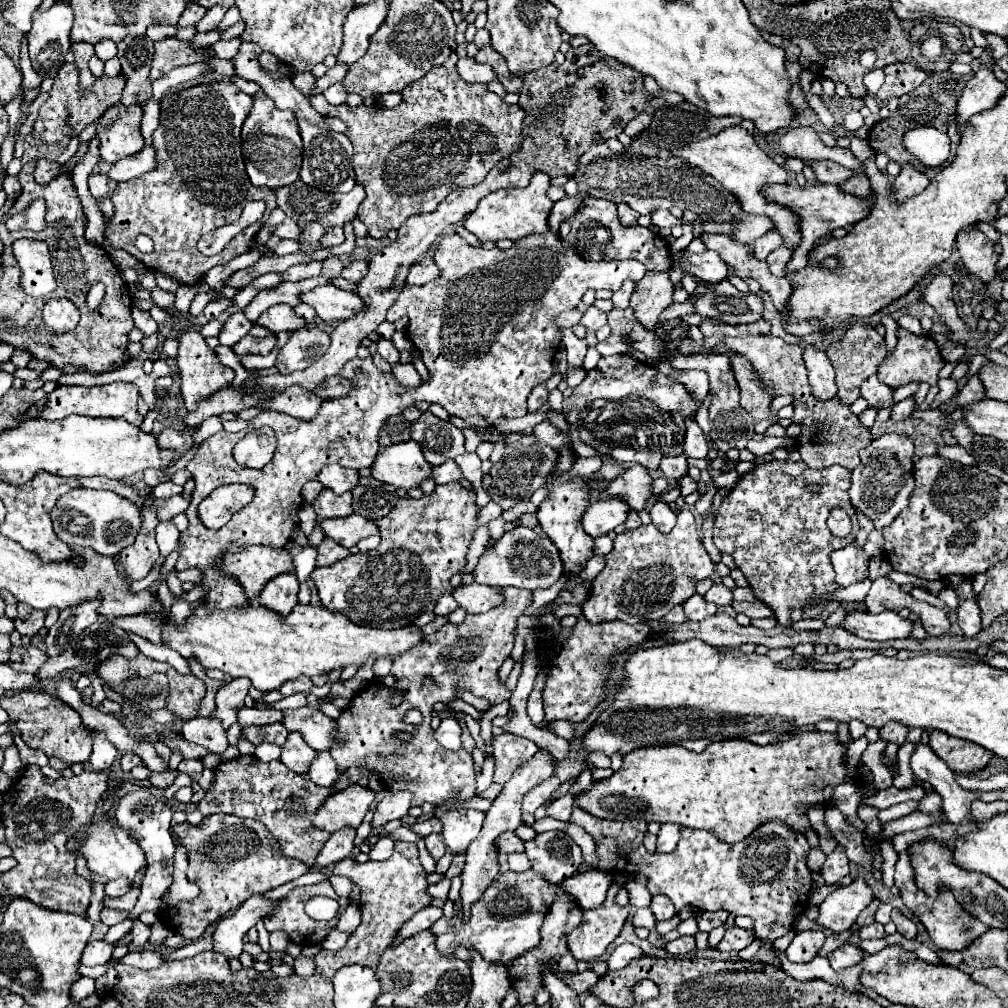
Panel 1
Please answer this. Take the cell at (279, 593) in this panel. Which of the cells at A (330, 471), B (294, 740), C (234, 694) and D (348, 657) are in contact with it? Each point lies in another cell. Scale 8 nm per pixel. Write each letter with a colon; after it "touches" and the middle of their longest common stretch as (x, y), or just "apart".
A: apart
B: apart
C: apart
D: touches (274, 611)

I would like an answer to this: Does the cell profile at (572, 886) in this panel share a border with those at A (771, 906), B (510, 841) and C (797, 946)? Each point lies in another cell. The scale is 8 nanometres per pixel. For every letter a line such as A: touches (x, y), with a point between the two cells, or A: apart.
A: touches (601, 870)
B: apart
C: apart

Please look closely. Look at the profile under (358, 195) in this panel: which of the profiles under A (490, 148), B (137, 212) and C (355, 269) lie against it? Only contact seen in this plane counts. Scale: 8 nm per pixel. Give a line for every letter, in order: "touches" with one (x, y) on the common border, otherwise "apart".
A: touches (363, 198)
B: touches (276, 197)
C: apart

